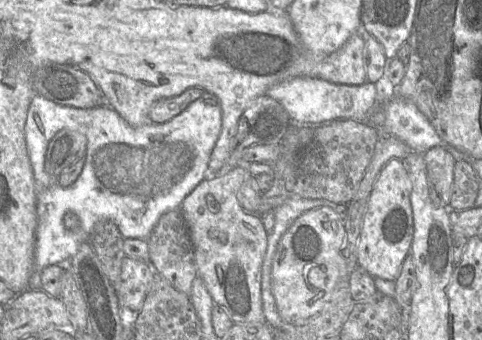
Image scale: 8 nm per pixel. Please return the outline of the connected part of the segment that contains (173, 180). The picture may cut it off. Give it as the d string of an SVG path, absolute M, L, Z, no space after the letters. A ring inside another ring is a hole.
M205 91L201 97L189 104L189 106L182 111L179 115L172 118L170 121L165 123L153 123L148 122L139 127L133 127L129 125L113 108L107 105L101 105L98 107L83 109L76 108L71 106L64 106L57 104L40 94L35 94L31 100L27 118L25 123L25 141L27 146L27 151L29 159L31 162L34 179L37 189L37 228L36 228L36 240L35 240L35 254L34 254L34 268L32 275L28 283L29 290L42 290L41 282L41 272L44 268L53 264L66 264L77 253L80 245L90 240L90 235L93 231L94 226L101 220L108 219L114 222L119 228L122 236L126 238L136 238L136 239L145 239L147 240L150 236L152 230L156 226L160 217L165 213L181 208L182 202L184 199L200 184L204 179L206 179L211 174L209 173L209 160L212 154L213 148L216 144L216 141L220 135L222 128L222 112L219 99L210 92ZM62 129L69 129L73 131L78 131L84 134L87 137L87 148L85 153L85 164L82 169L81 174L77 180L69 187L61 187L57 184L59 177L54 177L49 175L44 168L45 154L50 140L54 135ZM67 212L74 212L80 218L80 229L77 231L70 231L65 228L63 224L63 217Z

